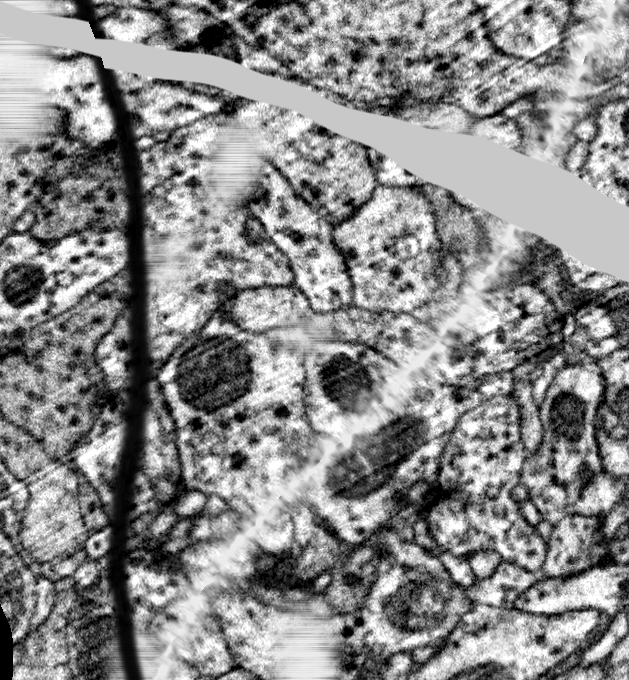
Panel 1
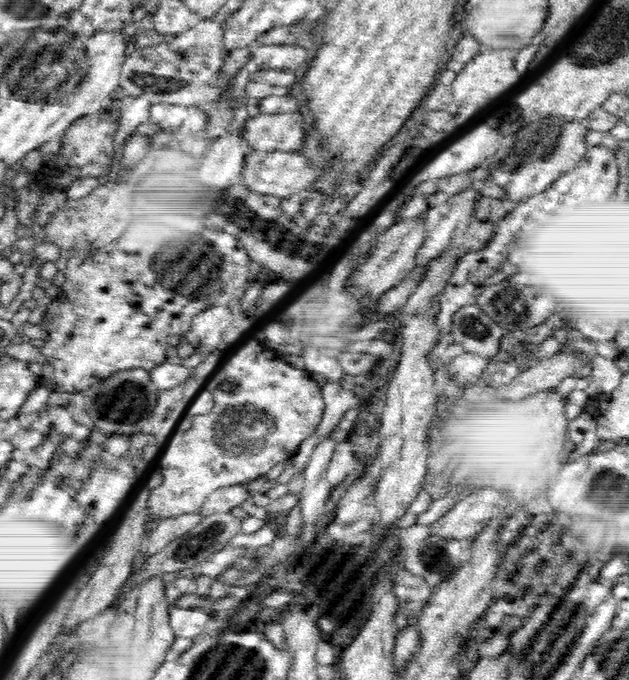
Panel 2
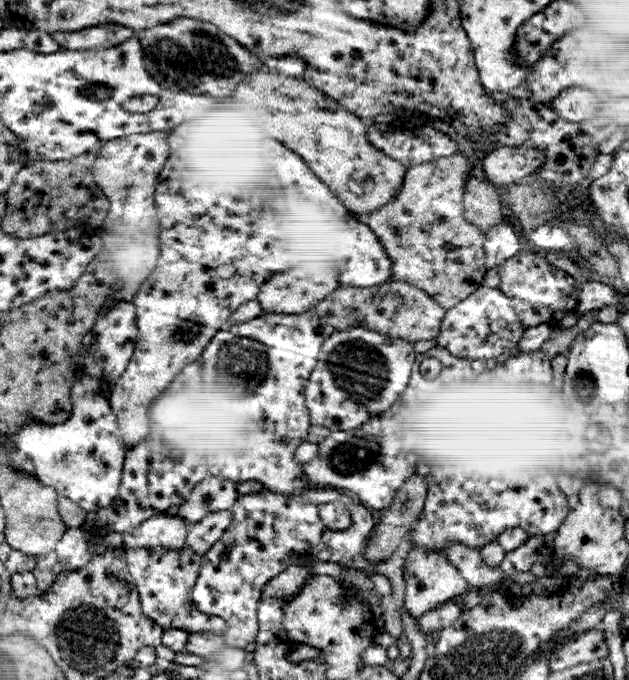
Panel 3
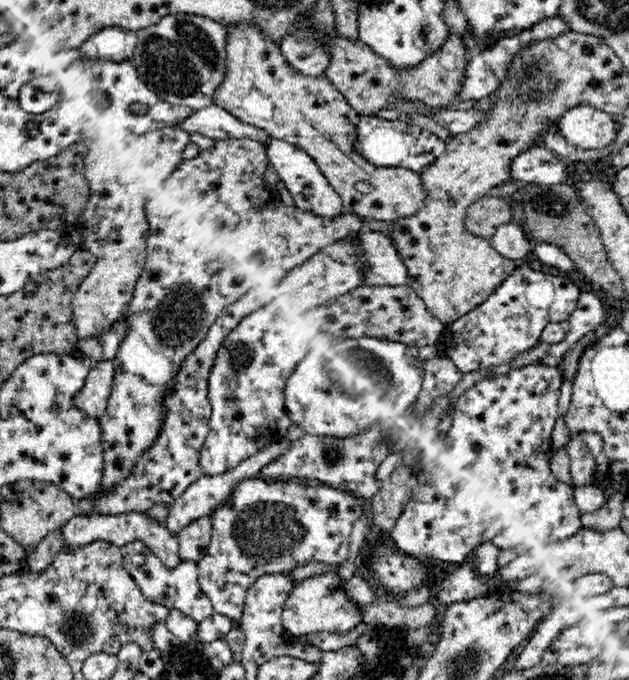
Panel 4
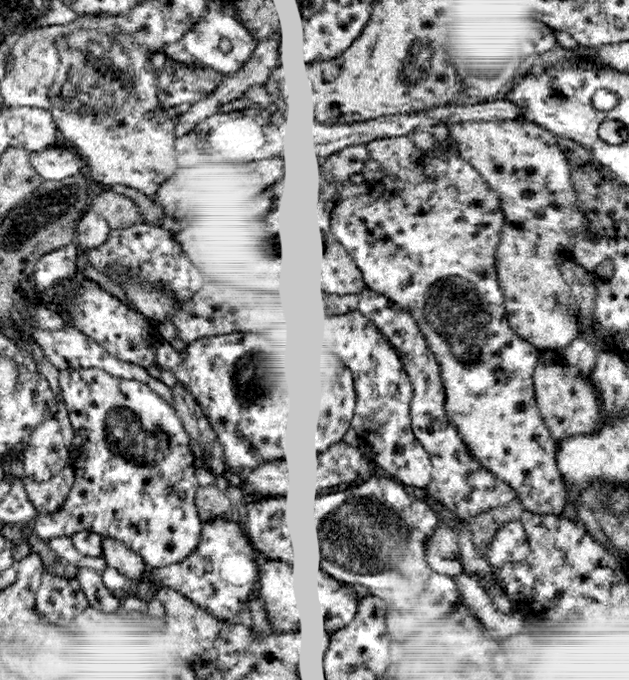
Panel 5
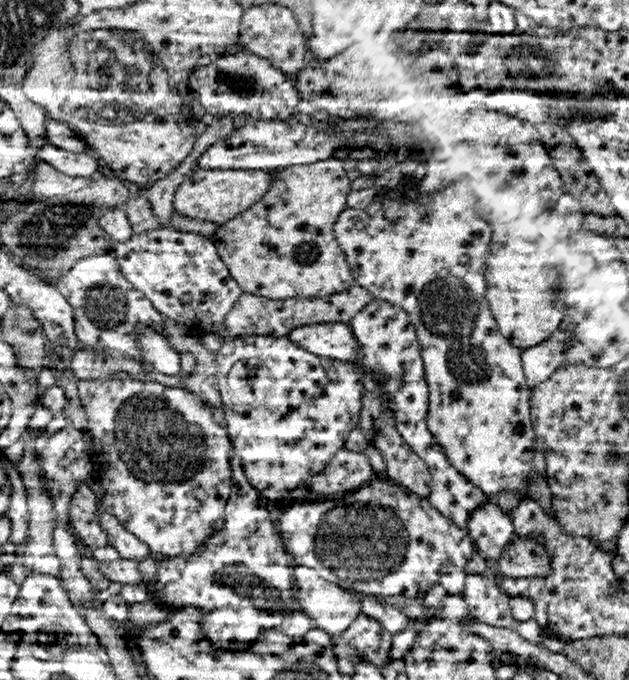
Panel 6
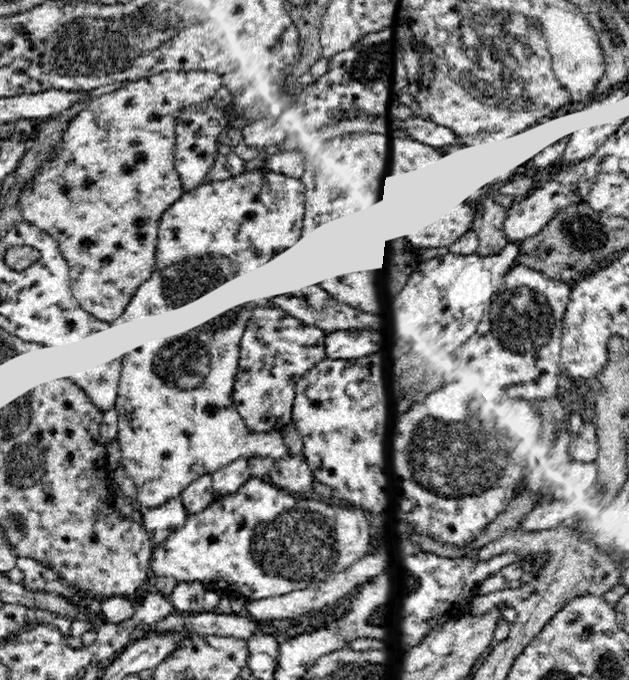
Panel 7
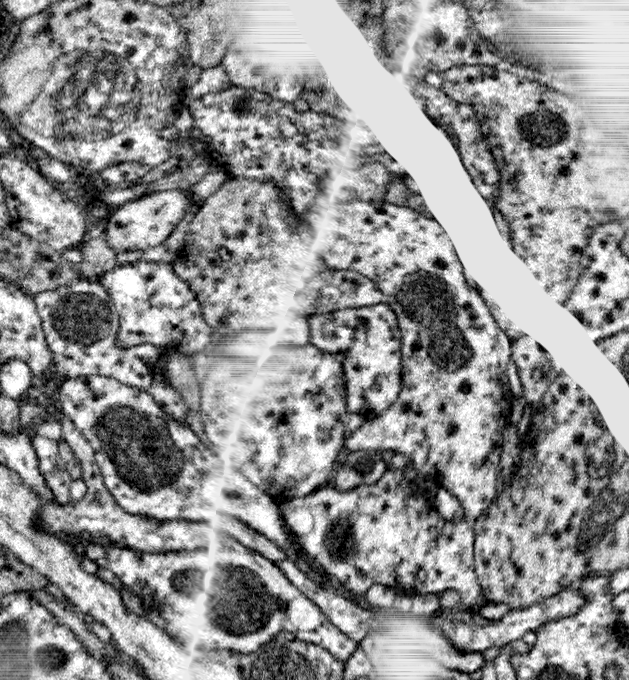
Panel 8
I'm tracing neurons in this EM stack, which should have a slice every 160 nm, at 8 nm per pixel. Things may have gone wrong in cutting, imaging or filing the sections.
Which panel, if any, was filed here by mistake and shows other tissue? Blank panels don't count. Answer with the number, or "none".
2

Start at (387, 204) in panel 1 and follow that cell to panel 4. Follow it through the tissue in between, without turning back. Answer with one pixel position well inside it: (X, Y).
(452, 271)

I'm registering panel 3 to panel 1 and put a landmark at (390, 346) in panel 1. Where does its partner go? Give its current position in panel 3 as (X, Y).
(406, 323)

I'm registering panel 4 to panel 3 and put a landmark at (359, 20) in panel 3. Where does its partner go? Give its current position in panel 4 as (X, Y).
(365, 26)

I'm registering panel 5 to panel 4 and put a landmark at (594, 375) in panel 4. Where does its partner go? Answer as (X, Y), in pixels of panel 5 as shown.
(27, 370)

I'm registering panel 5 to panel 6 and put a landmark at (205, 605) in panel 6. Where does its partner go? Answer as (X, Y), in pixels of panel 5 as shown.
(179, 600)

